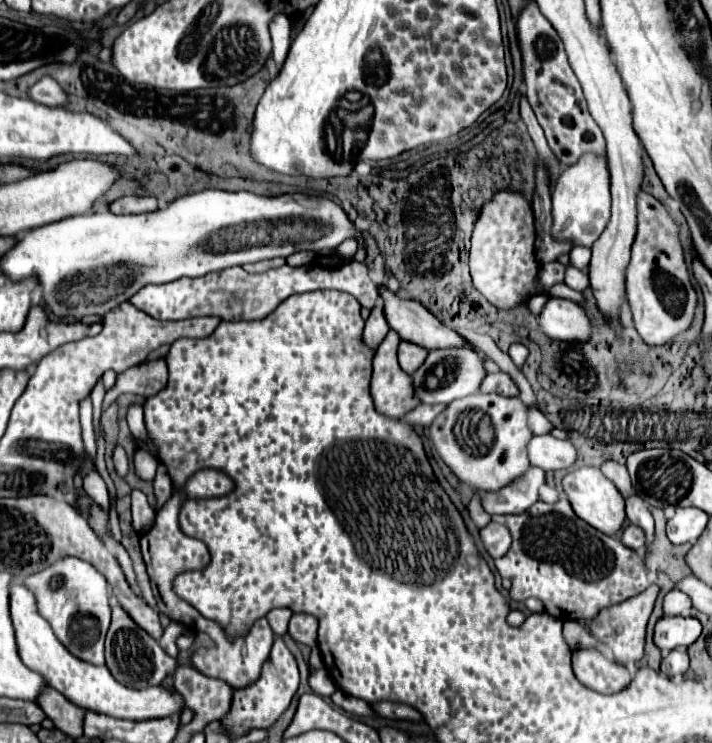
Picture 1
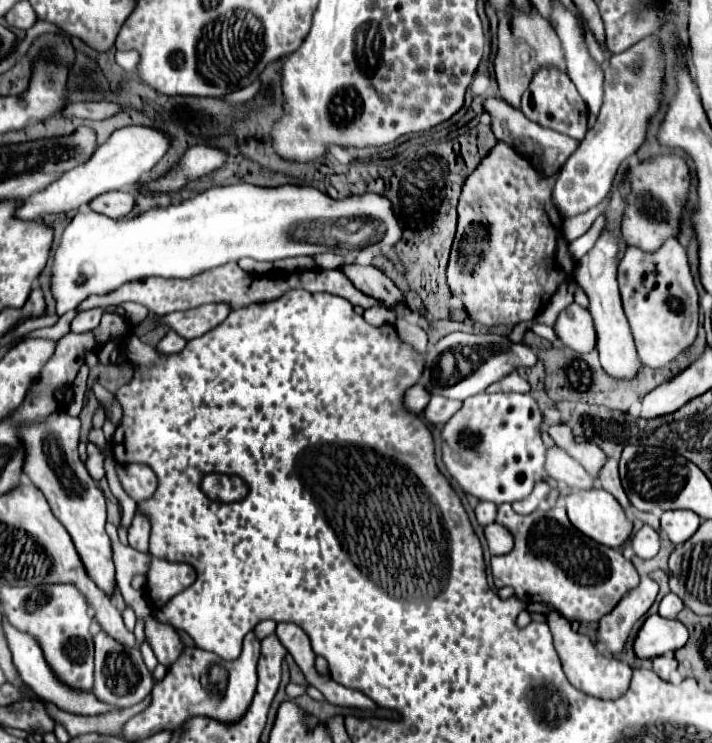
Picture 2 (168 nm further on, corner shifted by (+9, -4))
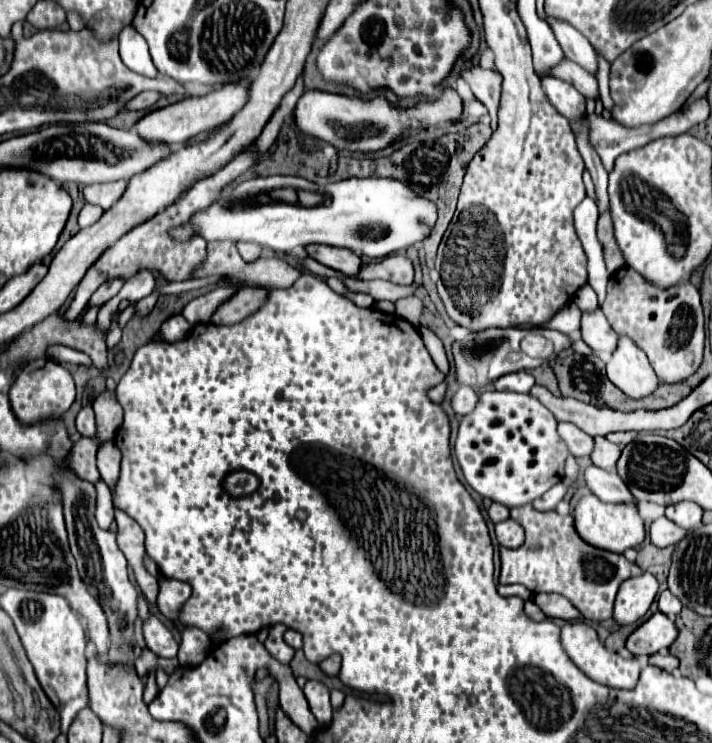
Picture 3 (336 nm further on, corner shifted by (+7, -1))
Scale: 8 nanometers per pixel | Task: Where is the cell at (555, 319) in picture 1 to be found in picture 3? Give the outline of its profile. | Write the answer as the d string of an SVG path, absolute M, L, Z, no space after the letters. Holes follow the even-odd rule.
M596 310L590 314L582 314L582 326L580 326L582 340L600 356L600 360L608 362L614 354L620 336L610 328L606 316Z

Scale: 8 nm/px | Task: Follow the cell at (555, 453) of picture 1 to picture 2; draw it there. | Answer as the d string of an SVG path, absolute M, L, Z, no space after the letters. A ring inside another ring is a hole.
M548 447L546 449L546 463L544 469L548 473L548 477L570 485L572 489L590 489L594 487L592 477L588 477L588 473L582 469L582 465L572 459L562 447Z

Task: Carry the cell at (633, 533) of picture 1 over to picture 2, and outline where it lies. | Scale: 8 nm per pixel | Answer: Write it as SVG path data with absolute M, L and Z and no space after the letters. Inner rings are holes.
M644 525L630 537L630 545L640 559L650 559L660 549L660 535L652 527Z

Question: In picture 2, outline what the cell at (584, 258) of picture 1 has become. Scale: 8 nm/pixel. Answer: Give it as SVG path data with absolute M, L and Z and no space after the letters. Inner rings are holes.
M600 215L582 237L578 237L576 241L570 243L572 261L578 261L582 255L586 255L586 253L590 251L590 247L594 245L594 241L596 241L596 237L598 237L598 231L600 231L600 225L602 225L602 223L604 223L604 215Z

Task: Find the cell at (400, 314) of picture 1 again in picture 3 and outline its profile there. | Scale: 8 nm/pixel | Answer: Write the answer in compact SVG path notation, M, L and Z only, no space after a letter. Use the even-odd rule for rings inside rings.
M314 244L314 246L306 246L306 252L310 258L318 260L320 264L330 266L334 270L340 270L348 276L356 274L362 266L362 258L346 248L334 248L334 246L322 246L322 244L316 246Z

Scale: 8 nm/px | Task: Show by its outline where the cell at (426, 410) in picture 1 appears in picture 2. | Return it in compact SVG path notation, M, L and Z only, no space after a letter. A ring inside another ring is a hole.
M432 397L430 403L424 409L424 419L432 425L442 425L444 421L448 421L448 417L452 417L452 413L456 413L456 409L460 409L460 401L452 401L446 397Z

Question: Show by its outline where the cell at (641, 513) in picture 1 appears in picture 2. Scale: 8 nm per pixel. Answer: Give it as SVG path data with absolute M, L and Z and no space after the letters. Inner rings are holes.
M608 457L608 465L604 465L604 473L600 473L600 485L616 497L616 501L622 505L622 509L630 509L630 501L628 501L628 497L620 485L618 461Z

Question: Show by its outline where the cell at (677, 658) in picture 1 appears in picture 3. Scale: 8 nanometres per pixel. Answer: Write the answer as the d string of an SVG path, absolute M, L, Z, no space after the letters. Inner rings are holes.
M658 652L658 654L650 656L648 662L666 670L666 672L674 672L678 668L678 658L674 658L670 652Z

